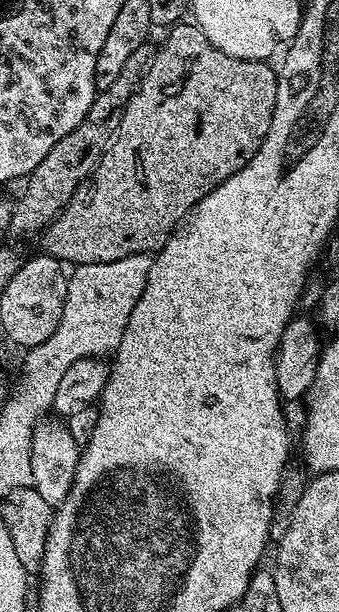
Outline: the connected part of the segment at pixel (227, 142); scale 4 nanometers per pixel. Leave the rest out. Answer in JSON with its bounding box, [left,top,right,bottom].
[39,21,278,265]

